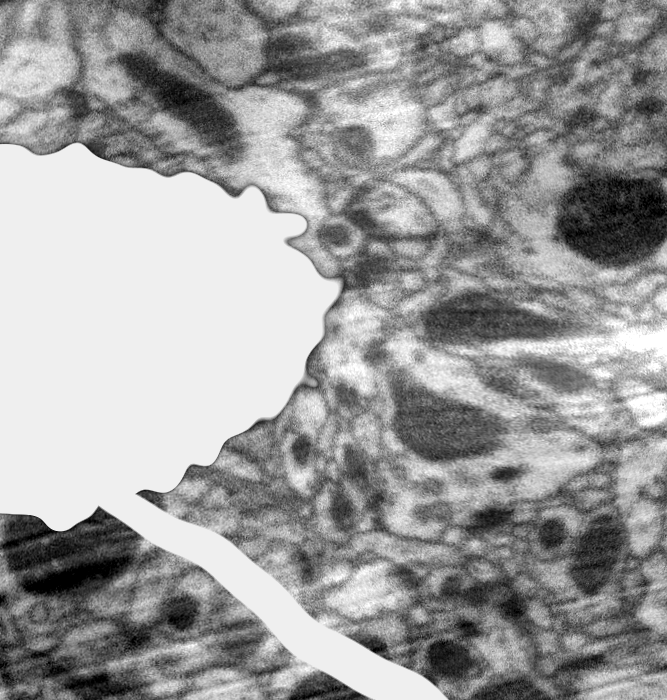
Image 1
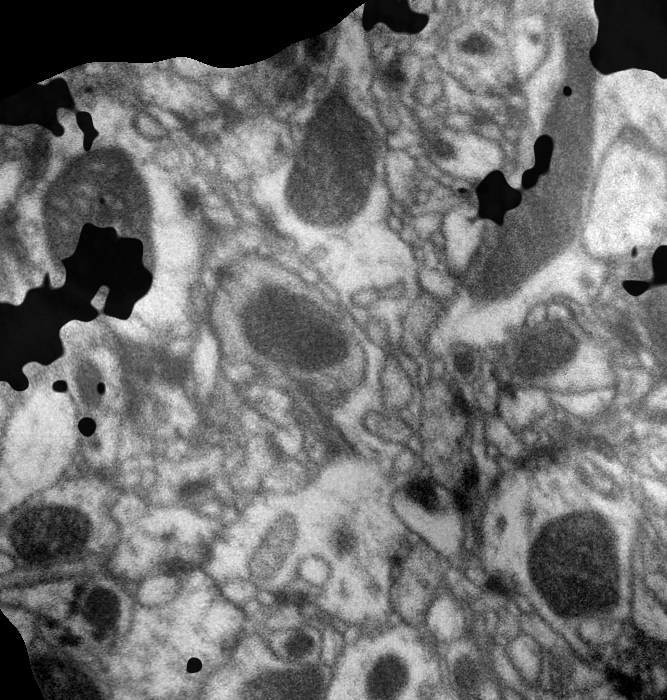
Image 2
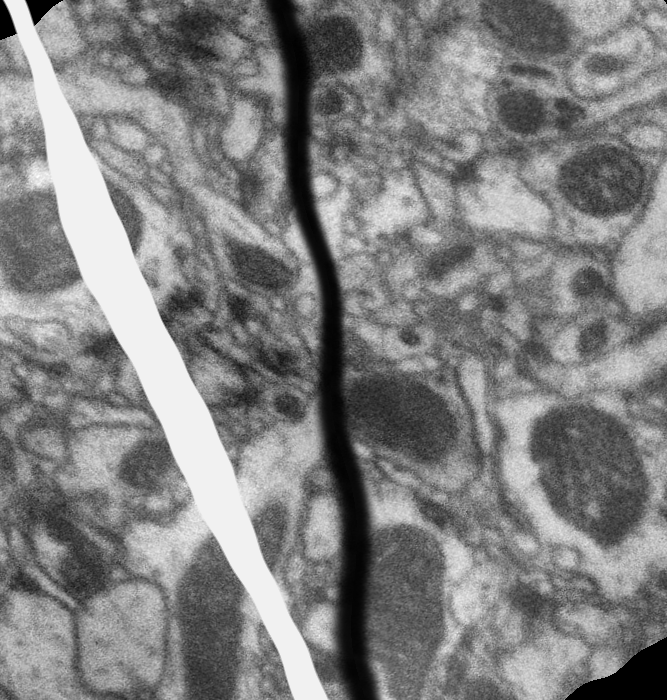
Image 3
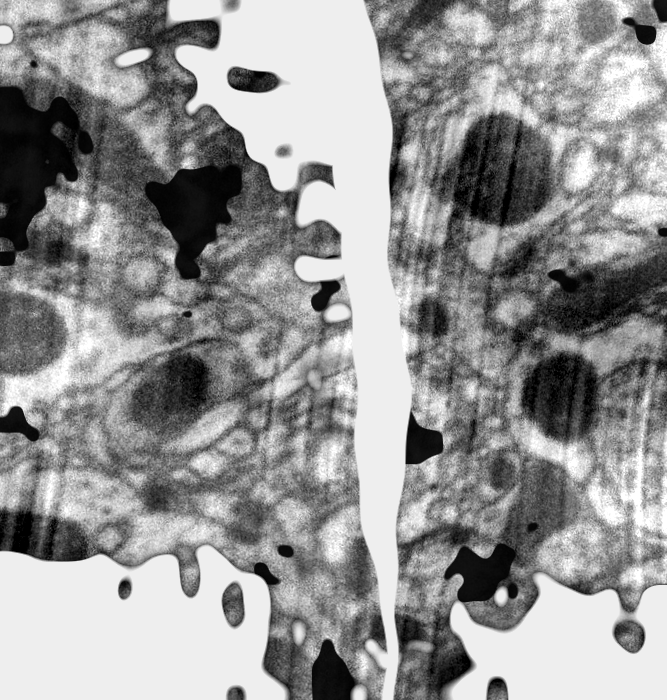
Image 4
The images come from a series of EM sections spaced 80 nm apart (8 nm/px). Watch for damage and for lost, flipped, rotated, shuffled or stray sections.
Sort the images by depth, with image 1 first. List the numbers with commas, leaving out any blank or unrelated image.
1, 3, 2, 4

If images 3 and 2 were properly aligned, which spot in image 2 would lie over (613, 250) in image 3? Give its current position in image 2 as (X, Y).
(68, 471)

